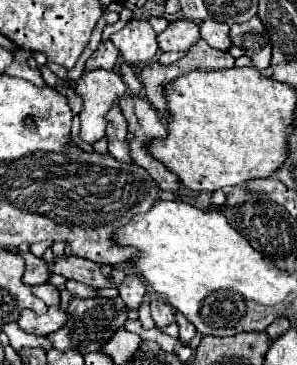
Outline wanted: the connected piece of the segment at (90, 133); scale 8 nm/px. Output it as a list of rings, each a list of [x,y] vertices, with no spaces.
[[[89,71],[77,81],[75,93],[83,99],[79,137],[93,145],[105,135],[107,111],[119,105],[119,99],[125,97],[129,89],[115,71]]]

